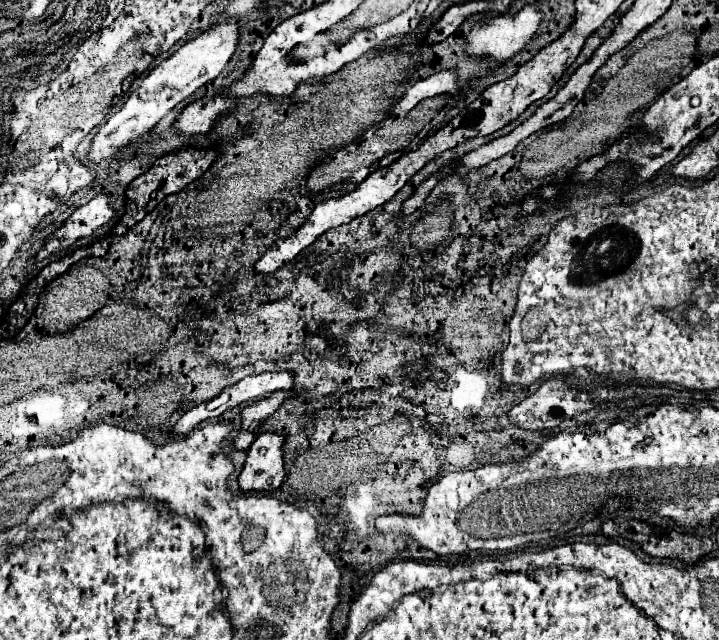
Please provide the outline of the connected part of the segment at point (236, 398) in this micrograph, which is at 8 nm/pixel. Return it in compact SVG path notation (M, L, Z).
M288 370L264 372L258 376L246 376L238 384L226 388L230 392L230 400L224 404L224 412L240 406L242 402L270 396L276 390L292 390L292 388L294 388L294 374Z

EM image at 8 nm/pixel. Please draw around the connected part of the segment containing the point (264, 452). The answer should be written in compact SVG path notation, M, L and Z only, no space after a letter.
M262 432L248 450L244 470L238 476L244 492L272 492L282 486L286 436L276 432Z

